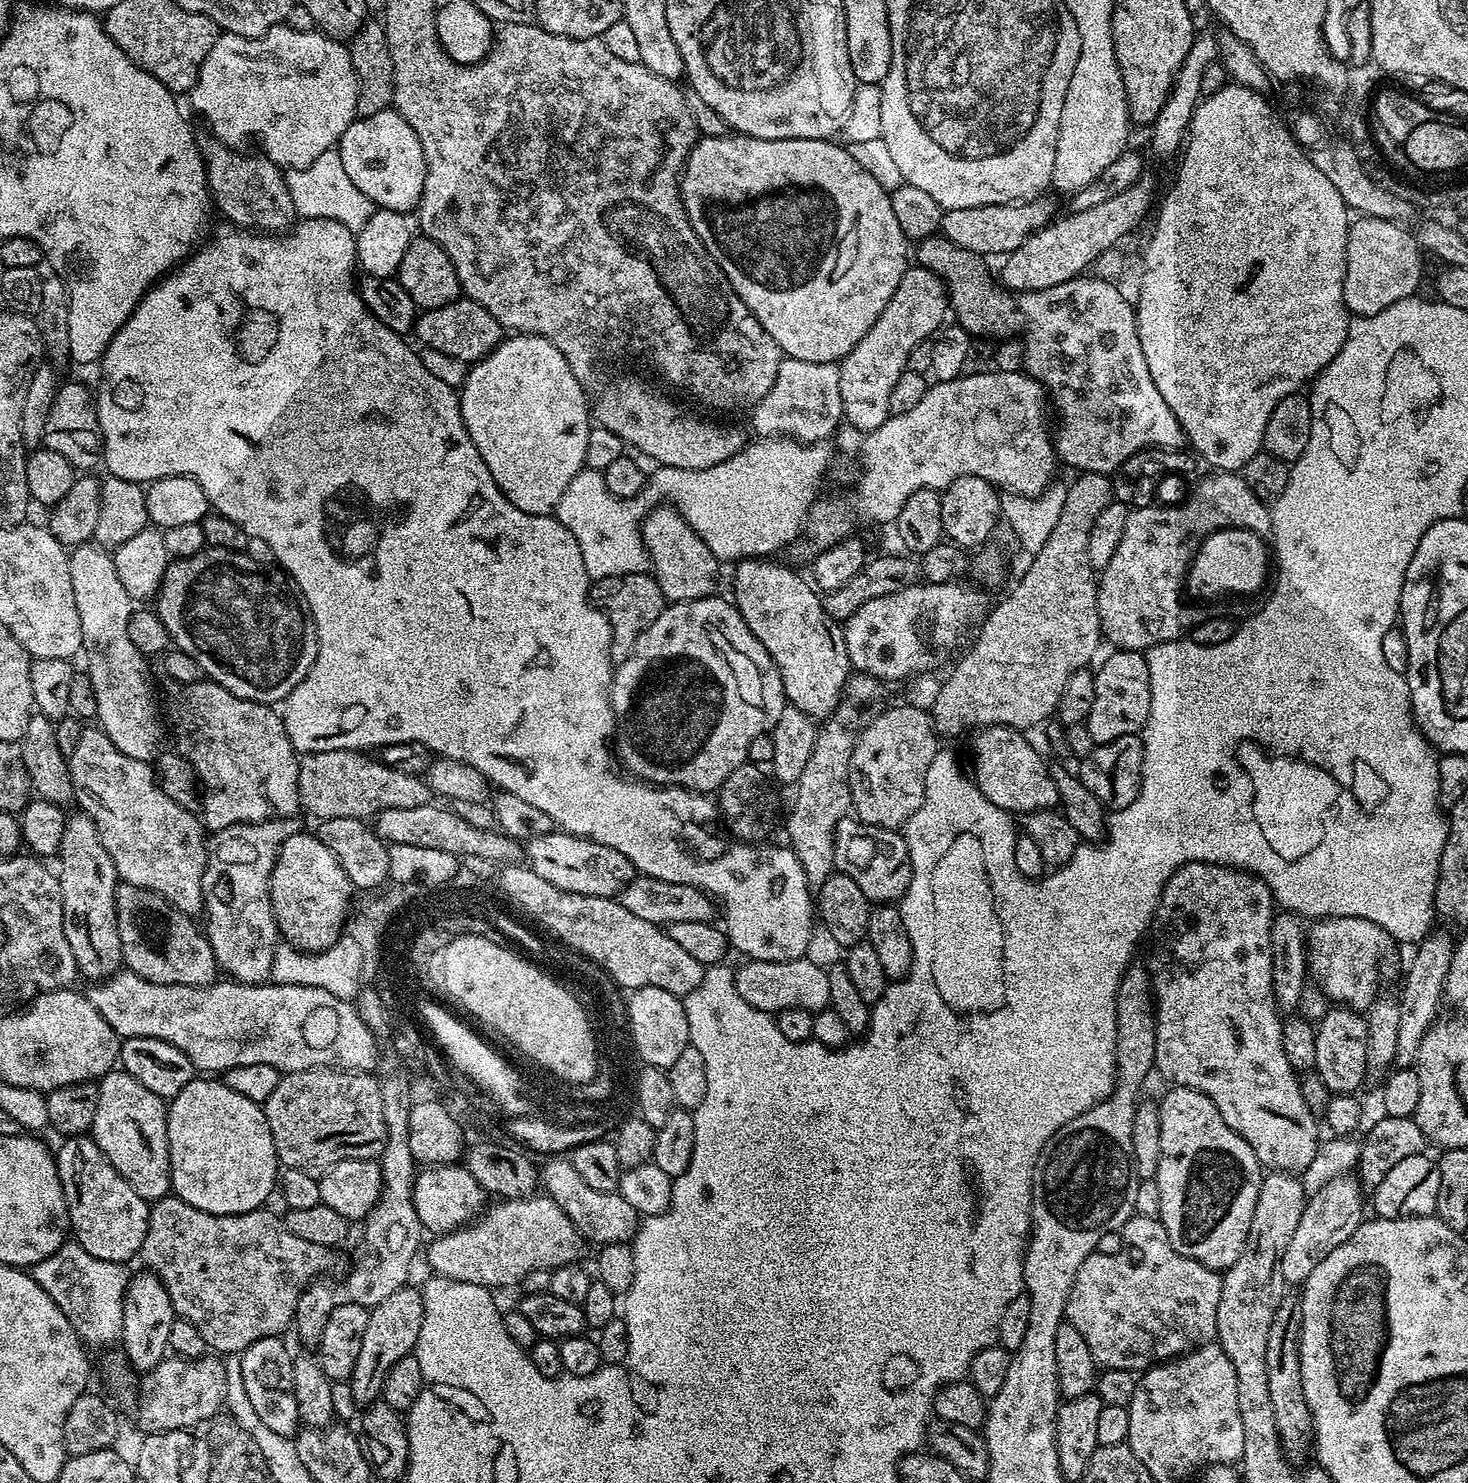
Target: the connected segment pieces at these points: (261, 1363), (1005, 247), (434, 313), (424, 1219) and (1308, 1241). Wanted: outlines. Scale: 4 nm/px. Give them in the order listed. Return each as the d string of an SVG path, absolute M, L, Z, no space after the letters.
M267 1336L258 1338L251 1346L239 1353L240 1369L242 1370L242 1382L246 1382L246 1394L250 1397L250 1406L254 1406L258 1418L262 1418L262 1423L269 1430L274 1430L274 1434L282 1434L289 1438L295 1437L300 1424L298 1414L298 1398L294 1398L294 1374L292 1373L293 1353L288 1352L288 1348L283 1344L280 1336Z
M1045 194L1034 200L1015 204L950 208L941 215L938 232L950 242L954 242L956 248L970 250L985 258L991 258L991 256L1003 258L1022 242L1026 242L1028 236L1033 236L1038 229L1052 223L1057 212L1056 204L1050 197L1051 195Z
M461 298L446 306L421 311L414 325L414 336L421 340L419 343L423 347L450 354L450 358L458 358L471 366L499 346L505 339L506 330L496 321L494 314L486 310L486 306L478 306L478 302Z
M460 1162L428 1166L417 1171L412 1197L414 1210L418 1210L418 1218L428 1234L443 1234L462 1228L472 1223L486 1207L484 1188L476 1181L474 1174L470 1174L470 1170Z
M1345 1174L1309 1195L1305 1201L1301 1221L1298 1222L1298 1227L1294 1230L1285 1253L1282 1254L1280 1269L1287 1285L1303 1285L1314 1267L1342 1242L1346 1242L1357 1226L1363 1223L1362 1194L1364 1190L1360 1182L1353 1175Z

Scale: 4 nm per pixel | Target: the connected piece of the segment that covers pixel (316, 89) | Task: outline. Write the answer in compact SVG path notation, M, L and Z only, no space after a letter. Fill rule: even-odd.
M287 23L275 24L270 31L265 32L263 36L243 36L242 34L234 34L233 32L221 31L216 37L214 46L210 46L210 54L206 54L206 58L200 67L198 78L194 82L194 86L190 90L192 96L192 108L208 123L208 128L213 137L229 146L244 146L247 140L253 140L257 144L259 151L267 156L269 160L280 165L281 169L289 168L305 168L310 166L310 162L314 162L314 158L318 158L318 154L322 154L326 150L336 148L344 131L352 125L352 121L357 119L356 103L358 102L358 82L354 74L354 66L350 62L350 54L348 53L348 44L334 40L330 36L325 36L319 30L307 32L306 30L294 30L289 28Z

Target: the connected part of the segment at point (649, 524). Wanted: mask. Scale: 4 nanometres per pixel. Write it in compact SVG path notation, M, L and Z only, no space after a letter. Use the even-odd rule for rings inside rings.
M657 506L642 521L644 546L648 549L650 568L665 601L701 600L717 591L716 575L722 568L721 561L702 542L702 538L693 530L684 515L672 506Z

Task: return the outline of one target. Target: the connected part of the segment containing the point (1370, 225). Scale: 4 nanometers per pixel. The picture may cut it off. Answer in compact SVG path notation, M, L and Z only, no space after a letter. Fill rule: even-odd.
M1357 215L1348 226L1346 242L1346 274L1344 275L1344 304L1353 317L1373 316L1386 306L1394 306L1394 302L1405 300L1407 296L1417 295L1416 287L1420 284L1420 275L1424 272L1424 264L1420 261L1422 249L1416 243L1416 237L1408 232L1403 223L1394 220L1383 220L1373 216Z

